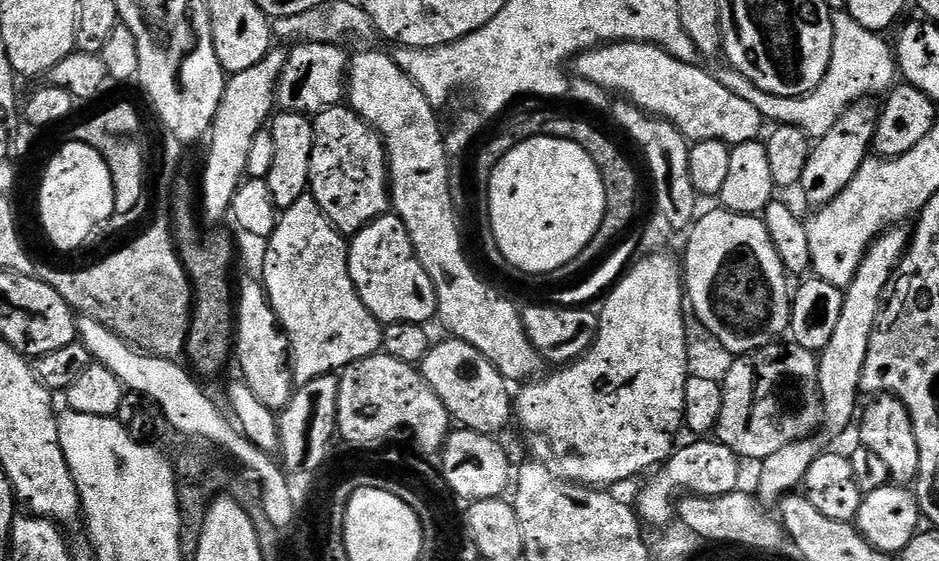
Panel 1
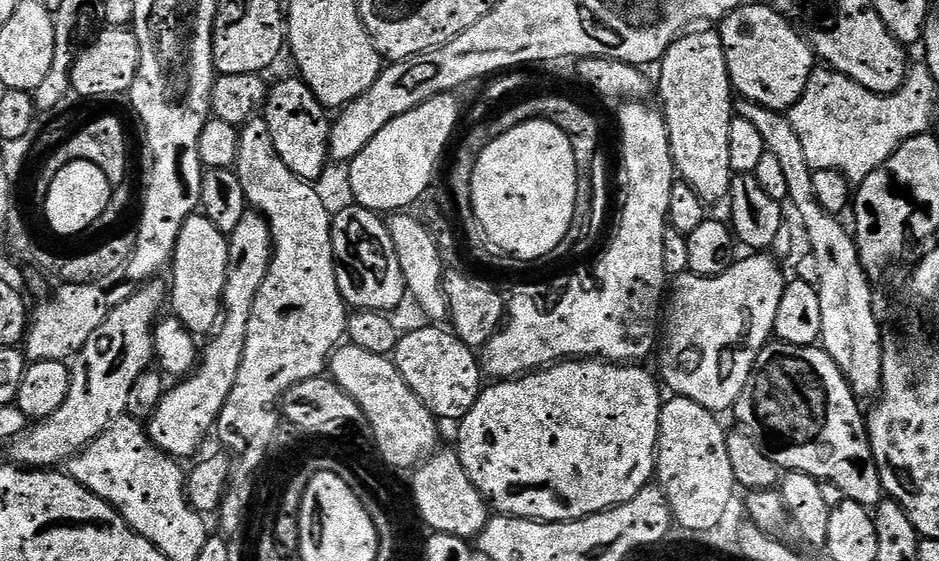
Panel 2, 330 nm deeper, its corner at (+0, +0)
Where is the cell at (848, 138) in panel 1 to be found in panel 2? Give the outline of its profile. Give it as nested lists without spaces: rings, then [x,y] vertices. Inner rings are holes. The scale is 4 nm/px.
[[[748,254],[745,260],[744,257],[737,259],[730,270],[720,276],[685,274],[671,281],[666,323],[662,328],[662,343],[658,348],[658,376],[663,387],[667,391],[669,388],[669,393],[690,398],[698,402],[698,406],[717,414],[723,414],[727,408],[728,411],[735,409],[758,354],[774,336],[774,318],[778,318],[778,302],[782,302],[786,283],[786,275],[775,262],[768,254]]]

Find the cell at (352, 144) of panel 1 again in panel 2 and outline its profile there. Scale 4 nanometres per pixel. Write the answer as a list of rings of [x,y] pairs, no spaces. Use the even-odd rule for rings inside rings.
[[[299,78],[280,80],[276,85],[273,83],[262,105],[262,119],[266,126],[270,126],[270,139],[274,141],[274,150],[278,150],[278,158],[282,158],[298,178],[316,182],[324,167],[330,164],[328,147],[333,121],[329,109],[318,102],[310,86]]]

